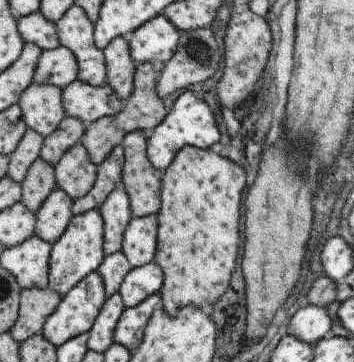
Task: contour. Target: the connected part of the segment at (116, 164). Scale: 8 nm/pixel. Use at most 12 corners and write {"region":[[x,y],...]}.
{"region":[[119,144],[96,166],[92,187],[72,204],[72,214],[100,206],[120,183]]}

